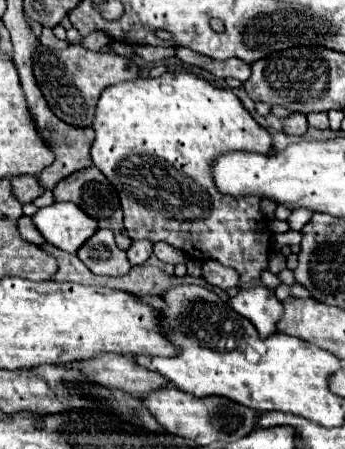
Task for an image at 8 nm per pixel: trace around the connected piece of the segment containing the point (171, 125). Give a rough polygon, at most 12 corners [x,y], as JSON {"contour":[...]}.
{"contour":[[195,74],[101,94],[93,164],[131,240],[267,270],[257,196],[211,164],[271,154],[231,90]]}

